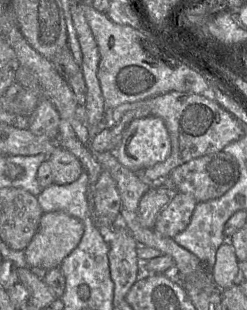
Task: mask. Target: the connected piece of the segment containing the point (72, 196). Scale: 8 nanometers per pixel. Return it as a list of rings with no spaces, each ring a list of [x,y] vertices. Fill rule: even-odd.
[[[82,171],[77,180],[70,184],[57,185],[52,183],[37,195],[43,213],[64,211],[79,220],[86,230],[86,216],[89,205],[87,199],[88,174]]]

